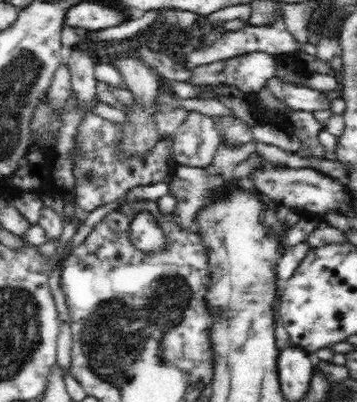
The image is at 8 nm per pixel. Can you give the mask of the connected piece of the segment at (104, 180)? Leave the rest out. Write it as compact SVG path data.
M88 112L86 113L85 120L80 122L78 135L76 135L76 143L80 145L82 157L78 155L76 167L73 167L73 174L76 177L76 201L79 211L89 213L94 211L97 207L102 207L102 205L120 201L129 190L135 187L166 181L166 175L168 175L168 171L170 171L166 159L168 159L168 155L172 155L172 141L161 139L146 156L128 157L124 155L123 141L121 138L122 125L110 123L110 121L106 121L105 118L98 117L97 114Z

